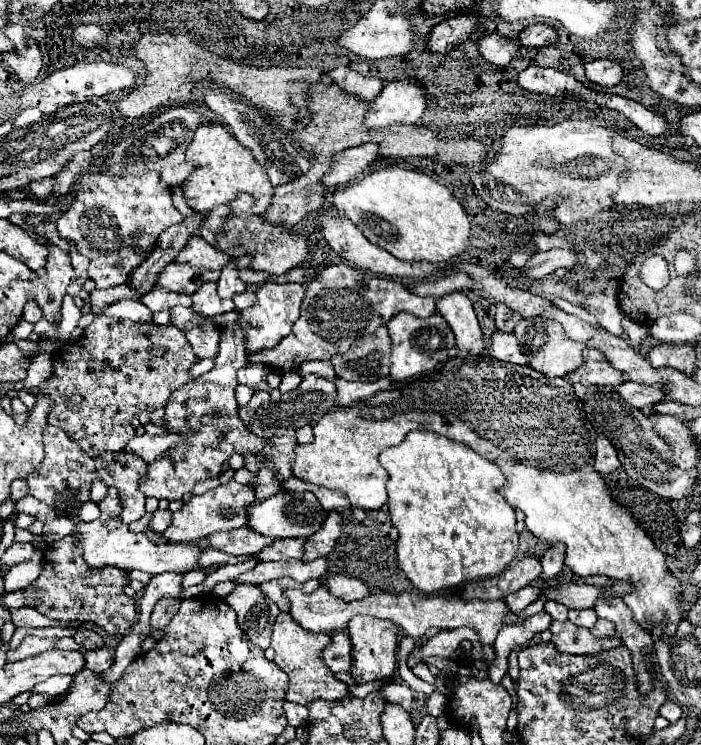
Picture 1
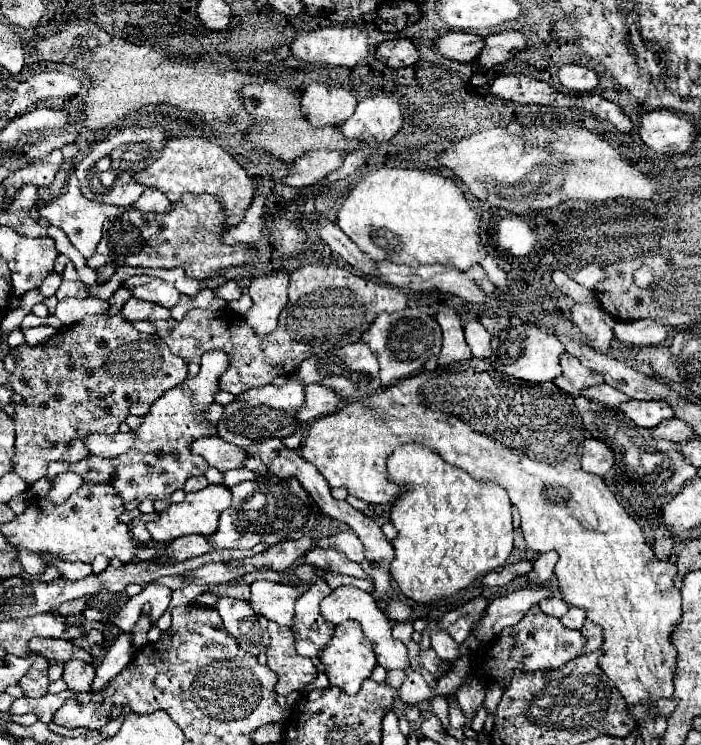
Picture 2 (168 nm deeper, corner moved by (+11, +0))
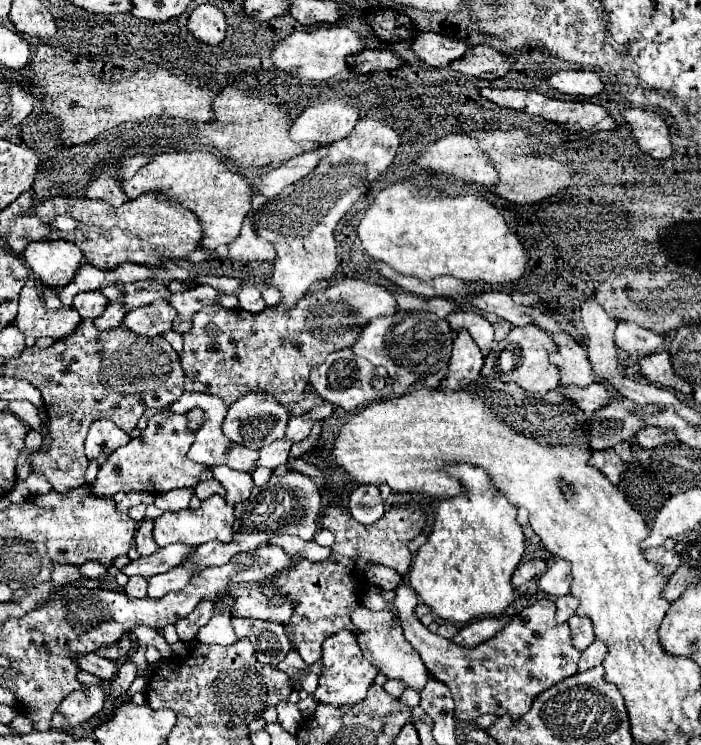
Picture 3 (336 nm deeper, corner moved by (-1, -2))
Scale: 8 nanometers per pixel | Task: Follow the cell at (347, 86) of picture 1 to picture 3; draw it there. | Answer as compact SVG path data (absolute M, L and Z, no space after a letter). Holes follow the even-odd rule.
M326 100L306 108L292 124L290 136L296 142L308 140L320 146L328 146L348 136L356 120L358 108L346 106L342 100Z

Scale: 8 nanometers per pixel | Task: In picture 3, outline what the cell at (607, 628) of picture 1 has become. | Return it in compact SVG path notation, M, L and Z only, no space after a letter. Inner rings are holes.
M594 640L594 642L582 652L582 658L580 658L580 662L578 662L578 672L590 670L590 668L602 664L606 652L608 652L608 648L606 648L600 640Z

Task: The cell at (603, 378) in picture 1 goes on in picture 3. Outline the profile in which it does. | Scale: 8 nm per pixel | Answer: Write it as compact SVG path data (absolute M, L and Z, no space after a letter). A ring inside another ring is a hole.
M548 332L552 342L556 344L556 354L552 354L552 364L560 368L560 382L562 384L576 384L576 386L588 386L596 382L594 370L590 366L590 360L586 358L586 350L576 344L576 340L564 332L552 334Z

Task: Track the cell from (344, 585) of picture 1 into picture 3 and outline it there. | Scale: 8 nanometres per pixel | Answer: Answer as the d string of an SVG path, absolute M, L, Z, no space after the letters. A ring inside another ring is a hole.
M358 604L350 616L352 616L352 622L358 624L358 628L362 628L362 634L358 634L358 644L360 644L362 654L370 660L370 664L374 664L382 674L386 674L386 678L400 680L400 682L404 682L406 688L420 692L426 684L428 670L424 668L420 654L412 648L410 642L406 642L402 628L396 628L396 626L392 628L392 624L390 624L392 614L390 612L372 612L364 604Z

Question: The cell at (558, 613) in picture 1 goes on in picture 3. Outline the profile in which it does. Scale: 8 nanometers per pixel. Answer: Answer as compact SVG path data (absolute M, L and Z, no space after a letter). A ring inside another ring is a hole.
M562 596L556 600L556 620L558 622L568 622L570 616L576 614L576 608L578 608L578 600L574 596Z

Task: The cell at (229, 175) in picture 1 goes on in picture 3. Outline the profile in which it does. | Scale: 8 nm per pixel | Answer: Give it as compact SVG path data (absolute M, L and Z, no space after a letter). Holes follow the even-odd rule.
M206 150L158 154L146 166L142 166L130 180L122 180L120 190L126 194L128 200L138 198L146 192L156 192L174 204L190 208L202 224L204 236L200 244L206 250L214 250L220 244L230 244L240 234L242 222L252 210L254 196L254 188L244 176L224 170L224 164L212 152Z

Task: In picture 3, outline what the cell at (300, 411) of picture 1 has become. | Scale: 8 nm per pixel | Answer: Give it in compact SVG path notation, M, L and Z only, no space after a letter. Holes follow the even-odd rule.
M250 392L246 396L242 396L240 400L236 400L230 408L228 414L224 418L224 434L236 442L236 444L244 444L246 448L252 450L260 450L262 446L272 444L274 440L282 438L286 432L286 424L288 424L290 412L274 400L274 396L266 396L266 394L258 394L258 392Z

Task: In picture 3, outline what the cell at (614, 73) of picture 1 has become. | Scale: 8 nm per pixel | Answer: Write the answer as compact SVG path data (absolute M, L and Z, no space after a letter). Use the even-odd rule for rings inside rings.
M568 70L556 72L548 78L550 88L570 96L598 96L604 90L604 84L596 72L590 70Z

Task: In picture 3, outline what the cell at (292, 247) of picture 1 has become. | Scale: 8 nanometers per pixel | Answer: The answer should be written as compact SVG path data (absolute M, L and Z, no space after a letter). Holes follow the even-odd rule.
M142 194L136 200L124 202L114 208L102 200L88 198L52 198L30 210L42 222L50 226L48 238L64 238L74 242L86 256L86 260L96 268L114 268L122 262L158 266L162 260L184 258L188 252L200 248L202 226L198 218L180 204L160 202L154 194ZM54 216L72 216L76 220L76 230L62 232L52 220Z

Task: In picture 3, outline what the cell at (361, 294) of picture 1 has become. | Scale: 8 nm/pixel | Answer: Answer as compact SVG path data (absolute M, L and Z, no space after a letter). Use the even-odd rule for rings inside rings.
M352 278L334 280L326 290L306 294L290 310L284 310L284 306L278 304L266 308L258 316L252 316L242 308L228 310L222 304L204 306L194 316L192 330L184 334L184 354L180 356L182 370L186 374L184 390L220 396L220 400L224 400L224 404L228 406L248 392L268 392L270 396L276 396L280 404L286 404L294 416L302 416L322 402L322 398L316 396L310 386L312 366L322 364L330 352L350 348L368 320L378 316L392 316L394 312L396 312L396 298L390 290L386 290L384 286L374 286L366 280L352 280Z

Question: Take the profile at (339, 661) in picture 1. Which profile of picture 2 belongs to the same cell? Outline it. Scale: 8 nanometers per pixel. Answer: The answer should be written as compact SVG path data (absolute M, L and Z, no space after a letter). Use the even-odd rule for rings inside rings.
M302 564L294 572L296 578L302 580L302 584L312 584L310 590L304 592L296 602L296 622L292 626L296 634L296 652L306 658L320 658L320 650L328 646L334 634L334 626L326 622L318 610L320 600L332 590L314 572L316 568L310 564Z

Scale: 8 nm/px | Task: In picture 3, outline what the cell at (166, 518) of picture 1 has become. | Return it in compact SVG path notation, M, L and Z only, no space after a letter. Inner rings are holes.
M142 520L140 526L138 526L134 542L136 542L136 550L138 550L140 556L150 556L150 554L154 554L158 550L156 542L152 540L152 526L154 524L150 520Z

